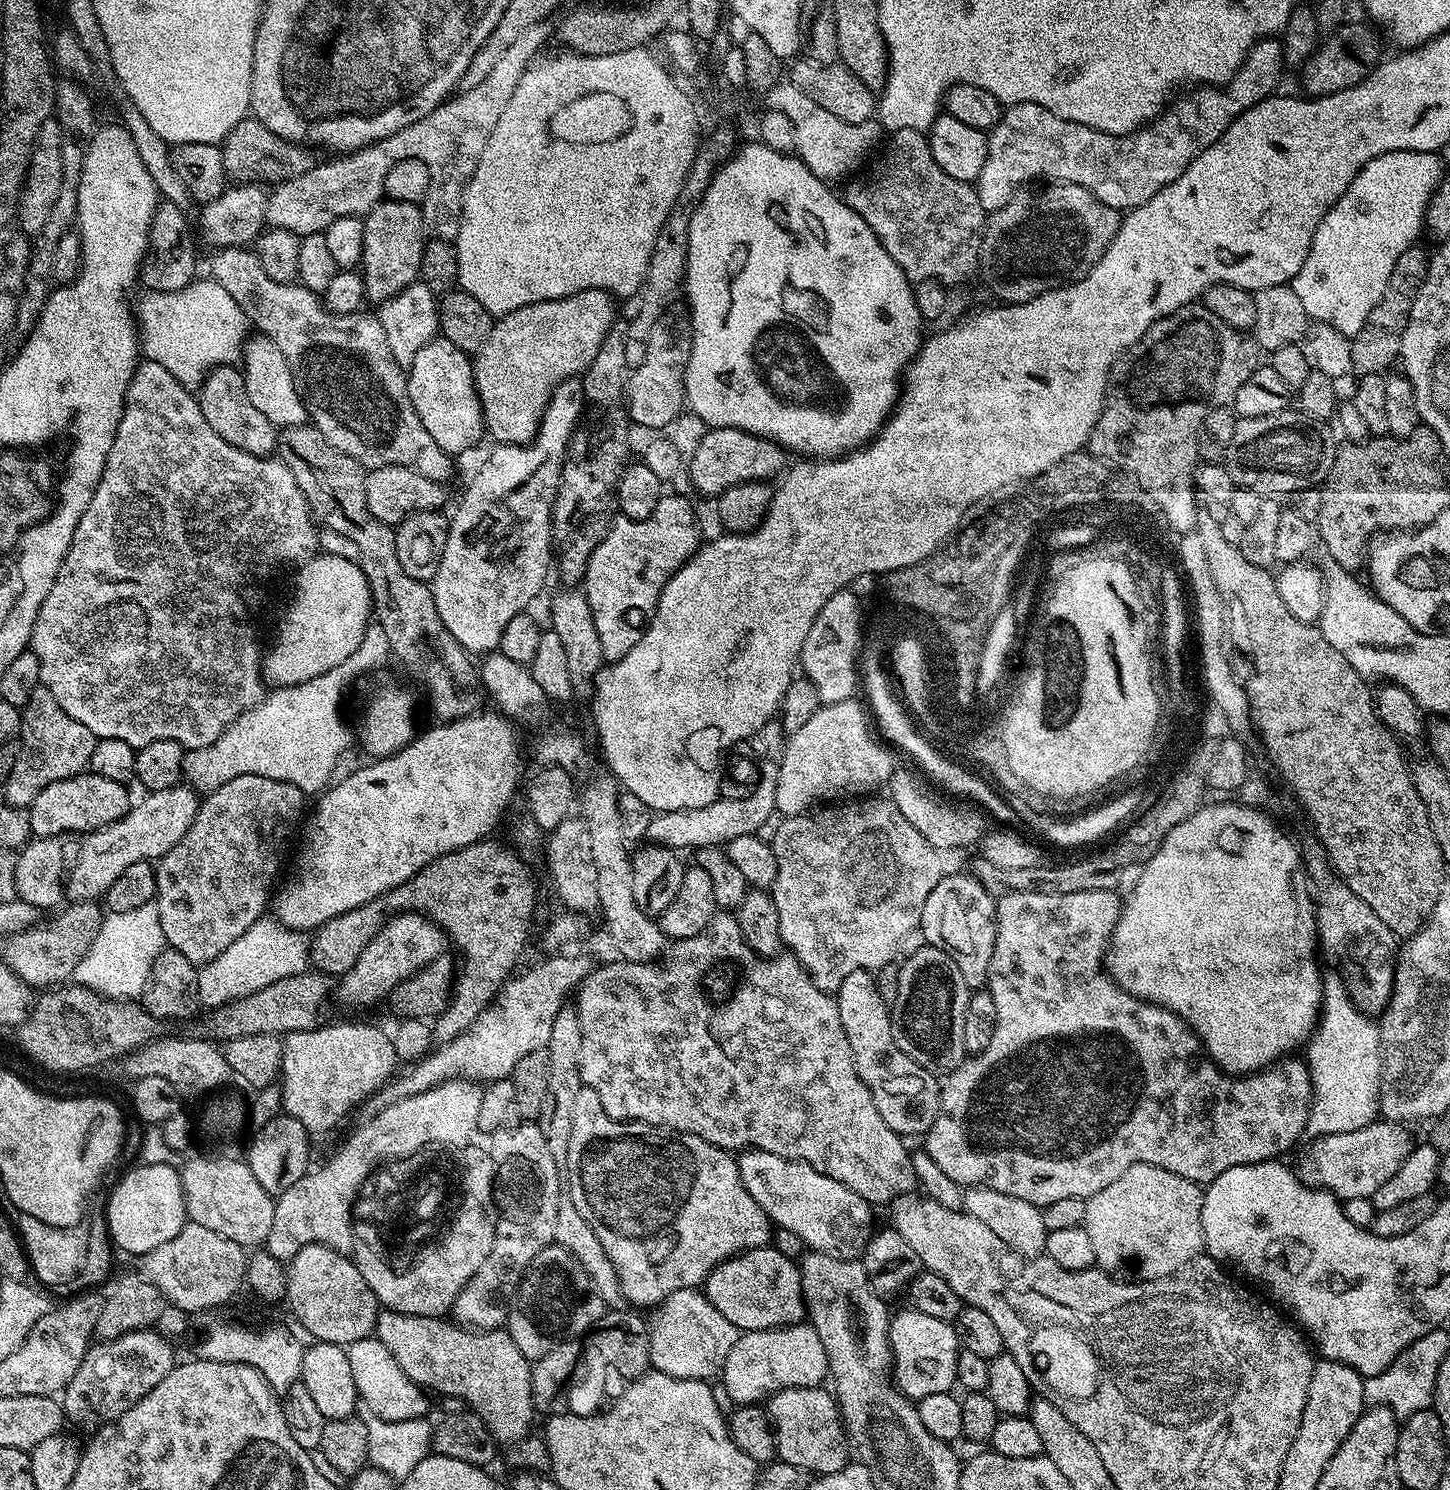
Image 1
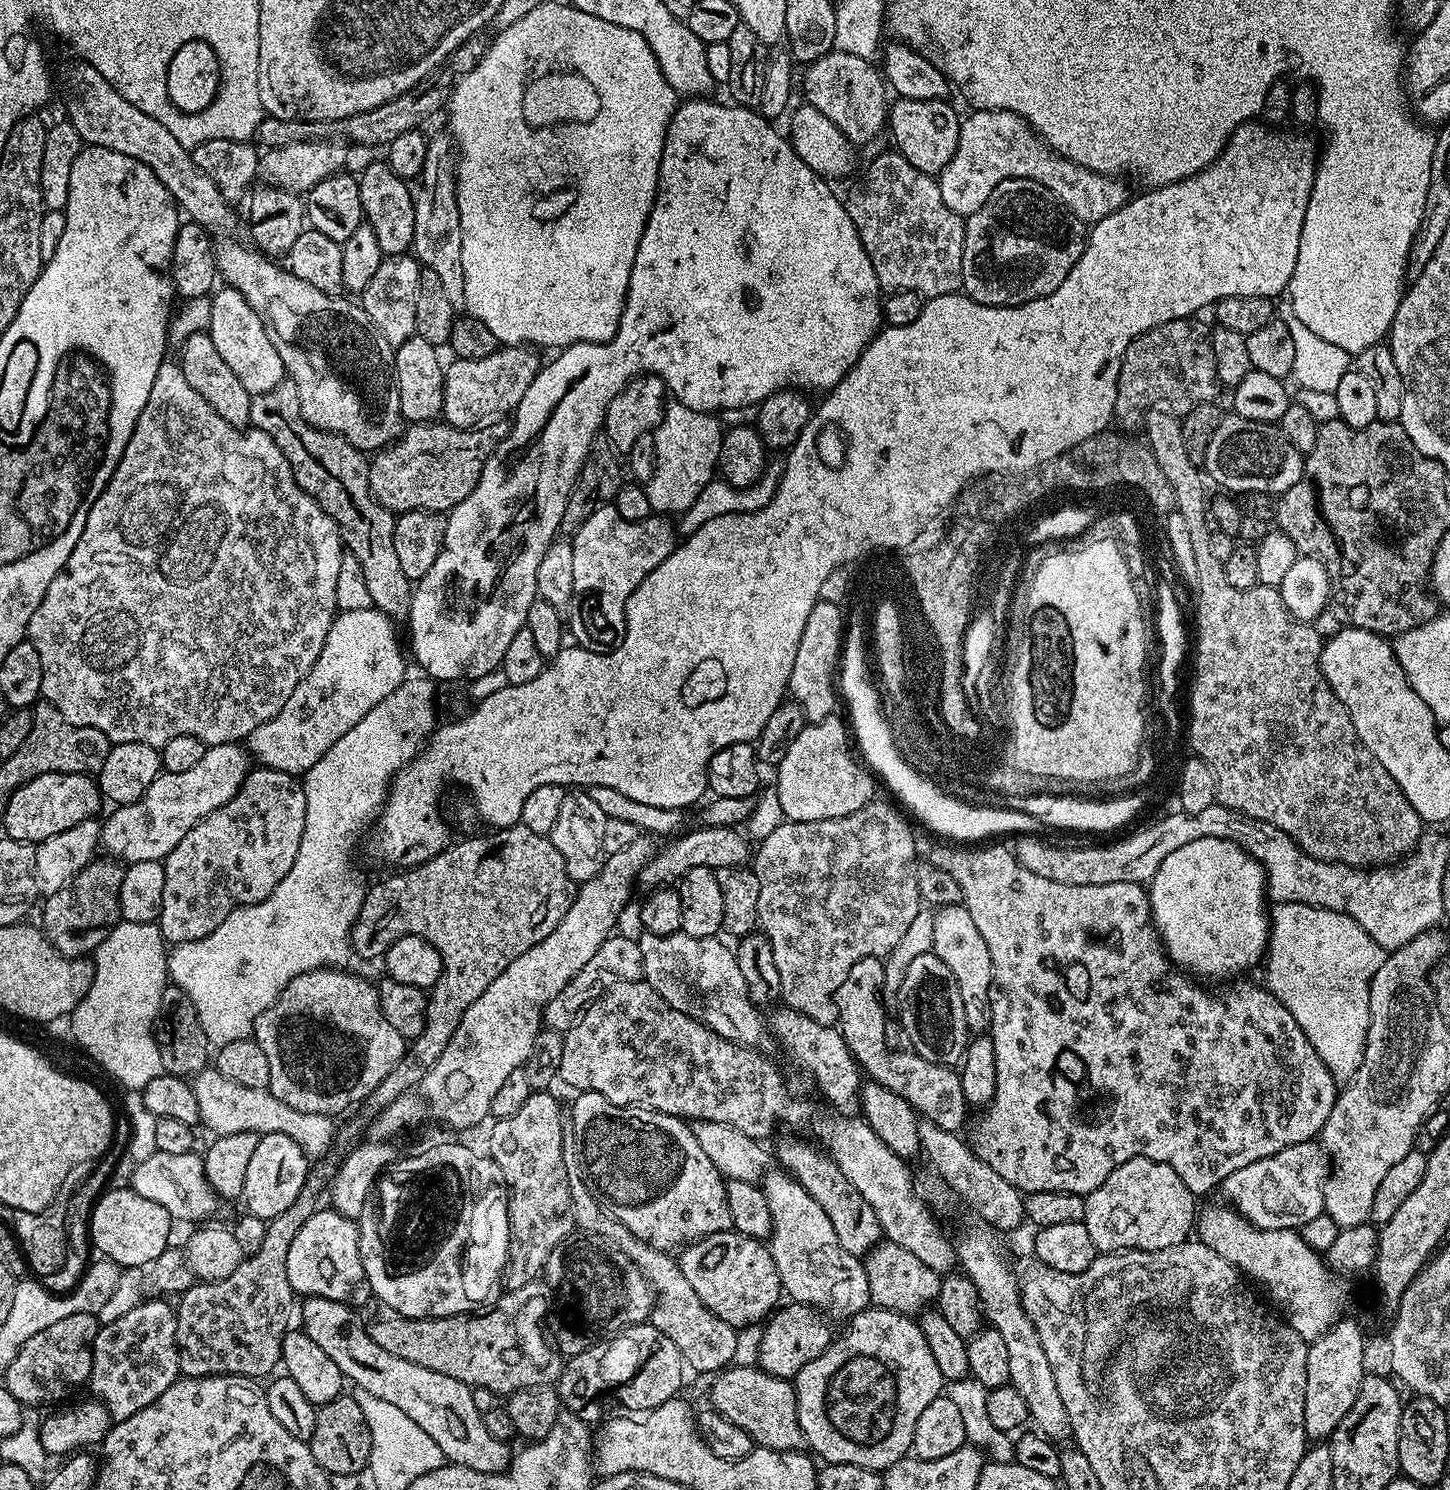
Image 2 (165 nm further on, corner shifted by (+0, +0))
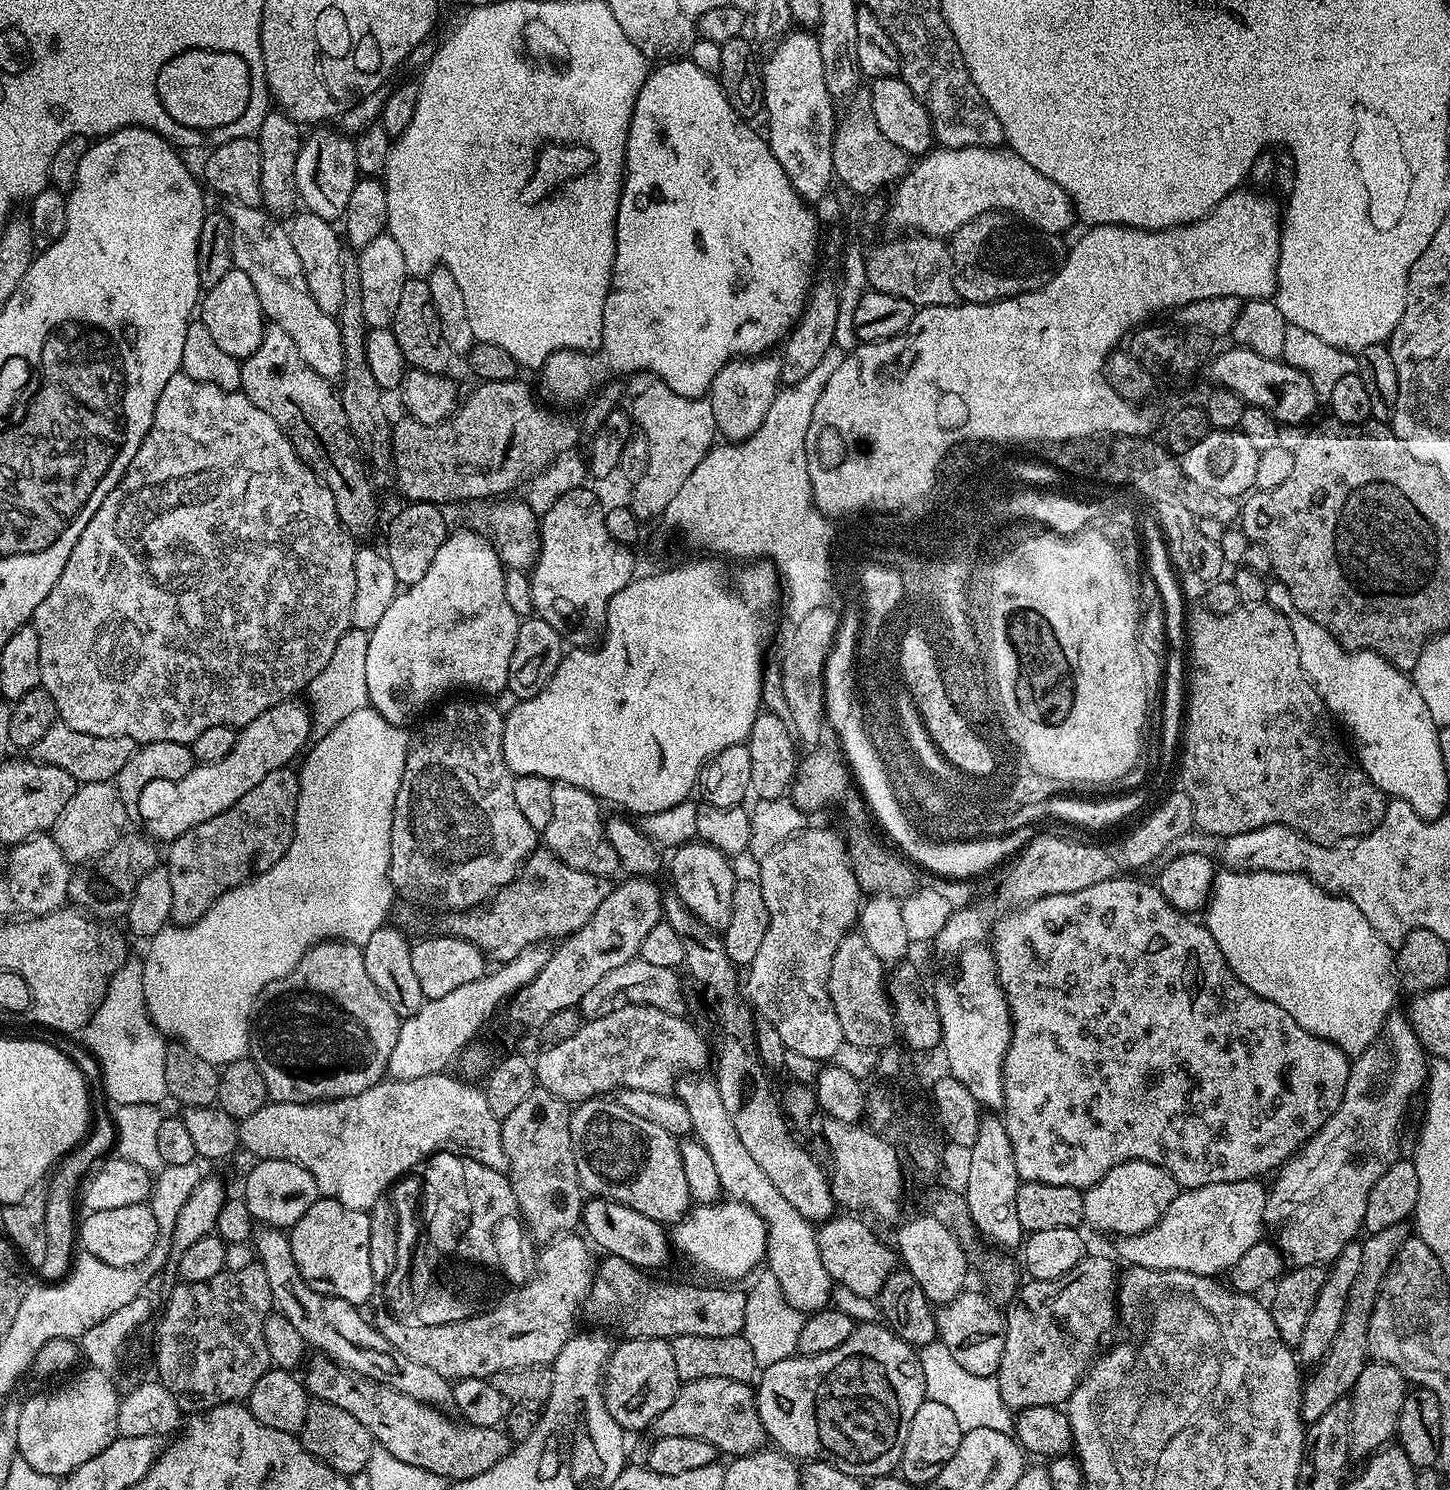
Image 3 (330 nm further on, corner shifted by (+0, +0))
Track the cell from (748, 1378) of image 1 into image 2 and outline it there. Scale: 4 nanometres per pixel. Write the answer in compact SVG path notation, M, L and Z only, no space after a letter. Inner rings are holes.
M788 1302L777 1307L762 1328L764 1337L760 1343L759 1367L772 1376L795 1378L806 1362L818 1358L818 1354L825 1352L832 1343L834 1332L828 1329L827 1323L829 1321L811 1304Z

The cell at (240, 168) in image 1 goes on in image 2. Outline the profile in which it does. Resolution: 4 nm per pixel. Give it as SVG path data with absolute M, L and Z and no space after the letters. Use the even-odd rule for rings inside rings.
M479 35L471 36L465 44L453 50L446 63L439 69L438 74L419 83L406 94L394 97L390 102L378 106L374 110L359 112L353 116L347 116L341 120L283 120L265 115L264 121L258 126L255 134L257 141L264 143L265 149L290 146L292 142L306 142L307 140L338 140L345 145L361 144L364 148L372 148L375 144L386 146L398 138L398 134L417 131L423 120L428 120L436 111L447 105L448 98L452 94L452 88L461 76L467 74L477 60L482 59L484 51L488 49L489 41L480 40Z

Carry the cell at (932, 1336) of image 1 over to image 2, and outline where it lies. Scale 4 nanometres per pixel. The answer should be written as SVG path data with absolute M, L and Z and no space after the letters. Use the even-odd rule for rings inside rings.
M869 1306L847 1321L845 1328L848 1329L841 1336L839 1333L818 1358L806 1362L794 1378L798 1426L802 1426L807 1447L817 1457L820 1455L824 1464L853 1464L883 1470L911 1453L914 1422L918 1422L922 1410L934 1398L942 1395L946 1382L919 1323L912 1316Z

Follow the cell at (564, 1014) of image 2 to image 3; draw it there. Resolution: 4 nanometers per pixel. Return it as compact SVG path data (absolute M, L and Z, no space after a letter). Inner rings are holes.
M634 959L626 962L626 966L618 966L618 970L610 970L602 979L587 992L586 998L578 1005L585 1017L599 1016L605 1012L613 1012L623 1004L645 1004L664 1010L666 1014L684 1016L684 988L680 985L681 973L675 968L653 966L651 962Z

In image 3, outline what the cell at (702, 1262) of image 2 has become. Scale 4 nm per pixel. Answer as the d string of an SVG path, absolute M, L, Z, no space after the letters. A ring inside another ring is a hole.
M601 1196L585 1199L582 1232L597 1249L601 1248L601 1253L622 1258L641 1270L658 1268L668 1260L670 1236L665 1225L646 1218L646 1214L638 1214L638 1210L630 1210L630 1206Z

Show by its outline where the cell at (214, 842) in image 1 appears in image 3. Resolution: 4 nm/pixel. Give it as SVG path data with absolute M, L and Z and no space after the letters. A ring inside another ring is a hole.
M291 767L279 768L266 774L254 790L242 794L230 810L214 814L214 818L186 830L186 834L167 845L166 867L170 874L170 891L174 893L173 925L198 922L219 896L252 879L257 872L270 870L270 866L286 854L296 829L299 793L299 775Z

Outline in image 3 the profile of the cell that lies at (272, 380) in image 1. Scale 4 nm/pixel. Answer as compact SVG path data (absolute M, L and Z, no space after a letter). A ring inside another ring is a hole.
M235 266L218 281L218 286L203 293L198 305L198 316L203 320L206 330L210 330L214 342L218 342L226 354L237 358L252 356L254 350L258 350L266 331L266 317L258 302L254 285L250 282L250 277L242 274L242 270Z

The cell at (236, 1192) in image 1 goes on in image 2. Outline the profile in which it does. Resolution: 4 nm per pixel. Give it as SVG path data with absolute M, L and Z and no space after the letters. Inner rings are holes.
M193 1150L187 1152L186 1154L162 1154L161 1152L156 1152L150 1158L139 1161L135 1165L136 1169L132 1172L132 1181L130 1181L130 1187L132 1191L142 1194L142 1198L150 1198L150 1202L158 1202L158 1206L162 1206L172 1215L173 1221L180 1222L180 1220L200 1220L196 1222L204 1222L207 1216L212 1216L216 1211L219 1210L220 1204L222 1205L221 1197L217 1196L216 1191L210 1186L210 1182L206 1178L204 1173L204 1158L199 1151Z

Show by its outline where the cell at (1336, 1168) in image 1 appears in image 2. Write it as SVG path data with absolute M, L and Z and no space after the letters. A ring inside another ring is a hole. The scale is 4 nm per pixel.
M1307 1140L1298 1146L1286 1146L1286 1150L1278 1150L1278 1154L1270 1154L1270 1158L1262 1158L1250 1166L1242 1166L1242 1170L1234 1170L1230 1178L1222 1185L1225 1201L1231 1202L1236 1211L1248 1220L1255 1228L1262 1230L1303 1229L1304 1220L1316 1220L1324 1212L1323 1183L1330 1175L1330 1160L1319 1143Z

